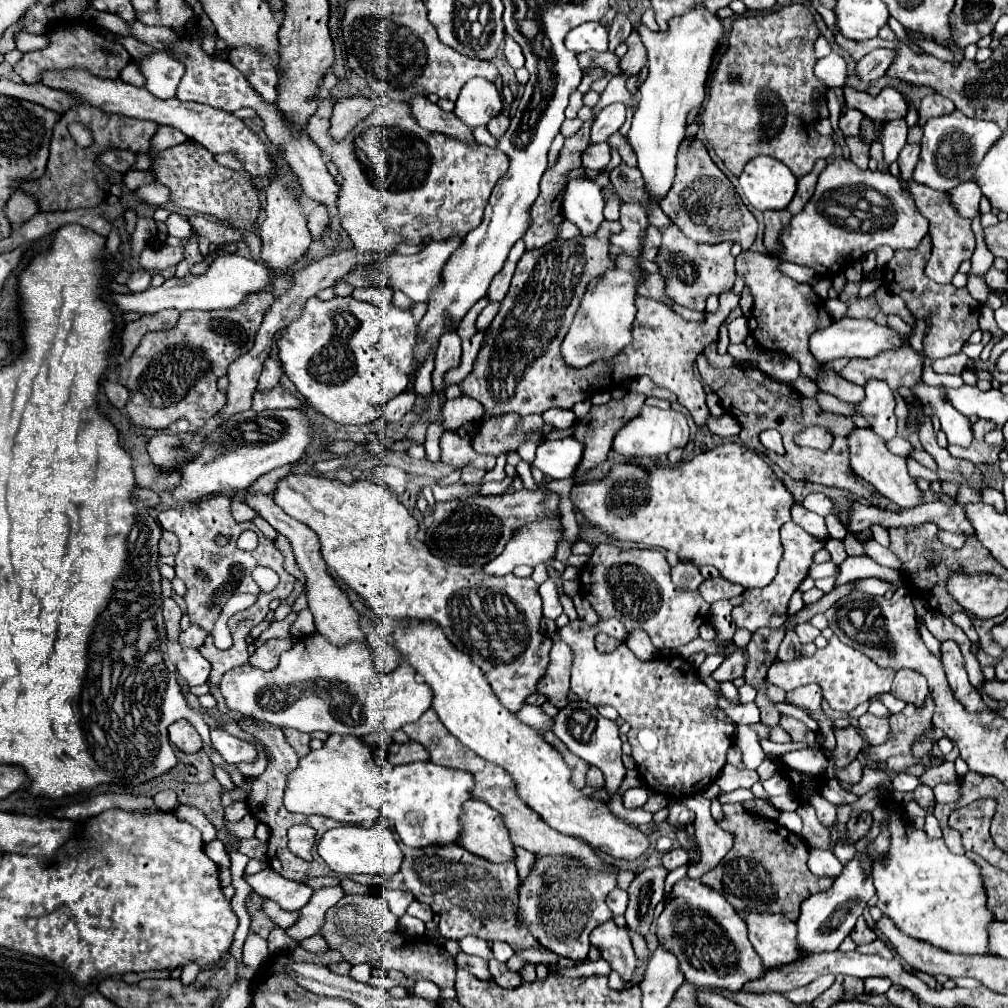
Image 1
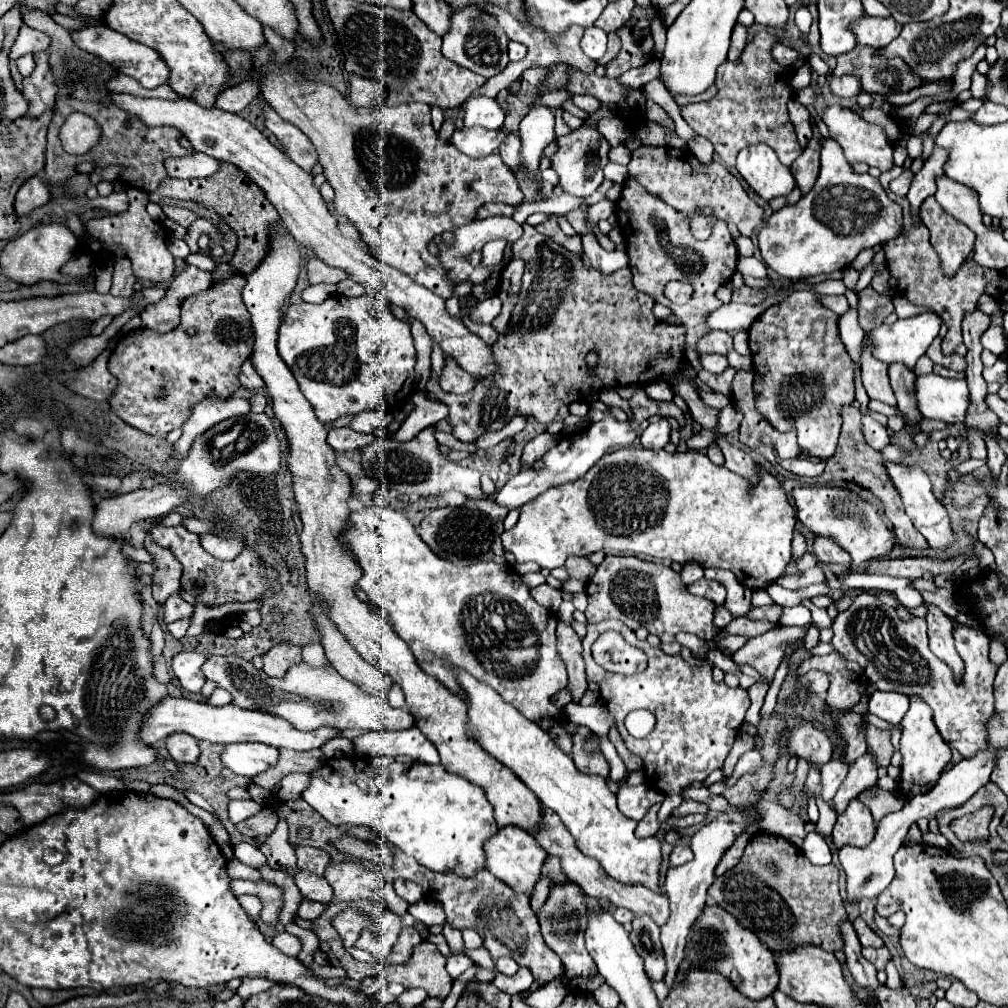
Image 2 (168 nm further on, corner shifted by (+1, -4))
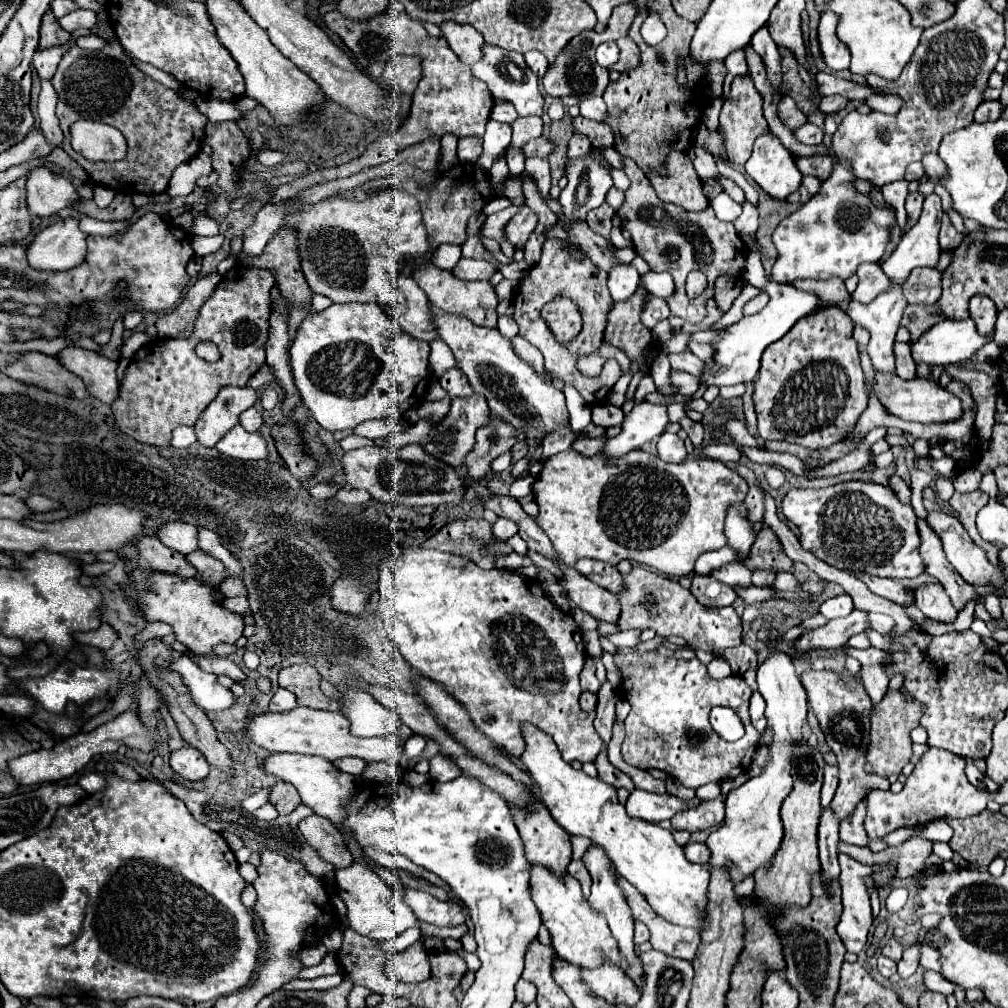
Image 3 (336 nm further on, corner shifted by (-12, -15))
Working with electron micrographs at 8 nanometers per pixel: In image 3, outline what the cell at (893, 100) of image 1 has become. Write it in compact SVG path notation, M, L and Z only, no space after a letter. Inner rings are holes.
M982 102L978 108L976 108L976 112L974 112L974 120L976 122L988 122L988 120L998 120L998 116L1002 114L1002 106L1000 106L1000 102Z

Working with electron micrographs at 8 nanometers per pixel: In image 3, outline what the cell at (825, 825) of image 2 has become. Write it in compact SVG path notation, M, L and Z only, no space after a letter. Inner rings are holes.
M838 854L840 860L840 884L842 884L842 904L844 904L844 912L842 918L838 922L838 936L842 938L844 946L848 952L860 954L862 948L866 946L866 938L868 938L868 930L872 926L872 908L870 908L870 898L866 892L866 886L862 882L864 876L870 876L870 866L864 866L860 862L856 862L854 858L850 858L848 854Z

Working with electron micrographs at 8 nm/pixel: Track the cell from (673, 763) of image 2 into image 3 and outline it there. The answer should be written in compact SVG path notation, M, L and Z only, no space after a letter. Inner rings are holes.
M618 648L614 652L614 662L620 668L622 676L622 686L620 686L620 696L632 706L624 726L626 726L626 738L622 744L622 758L636 766L636 768L658 768L666 772L670 778L678 780L686 788L700 788L702 784L708 782L722 782L728 778L734 778L748 766L748 754L754 754L758 746L758 732L750 724L750 698L752 690L750 686L742 680L742 676L728 676L724 680L712 680L706 676L706 666L700 664L698 658L692 660L678 660L678 658L668 658L662 656L656 650L640 652L636 648ZM716 706L730 706L742 720L746 734L738 742L726 742L714 734L710 728L708 716L710 710Z

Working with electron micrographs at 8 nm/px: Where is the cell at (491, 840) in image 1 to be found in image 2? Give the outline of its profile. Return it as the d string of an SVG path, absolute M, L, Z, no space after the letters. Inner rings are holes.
M515 827L499 829L499 833L485 843L485 855L487 855L487 867L497 879L501 879L517 893L527 893L529 897L533 895L535 883L543 877L541 867L547 855L545 849L541 849L541 845L537 845L537 841L533 841L529 833L521 833L521 829Z

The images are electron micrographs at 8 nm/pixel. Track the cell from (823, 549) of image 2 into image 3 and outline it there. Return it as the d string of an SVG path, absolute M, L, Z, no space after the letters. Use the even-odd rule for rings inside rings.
M854 574L856 578L860 578L870 592L888 598L896 604L912 604L914 598L908 594L908 586L904 586L902 582L896 580L888 580L888 578L876 578L872 574Z

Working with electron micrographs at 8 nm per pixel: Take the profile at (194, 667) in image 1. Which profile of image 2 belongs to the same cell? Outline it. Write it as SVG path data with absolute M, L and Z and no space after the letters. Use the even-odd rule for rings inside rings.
M181 651L173 657L173 673L179 679L181 687L185 687L187 691L199 693L203 683L205 683L205 675L201 671L201 665L205 663L205 657L201 653L195 651Z

